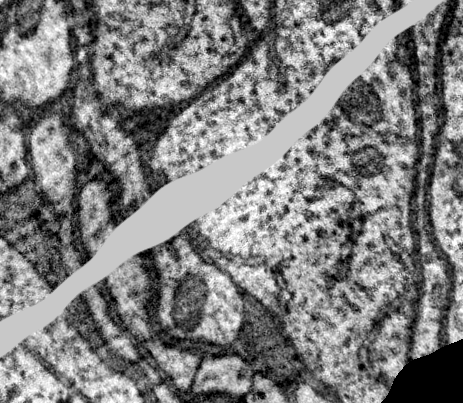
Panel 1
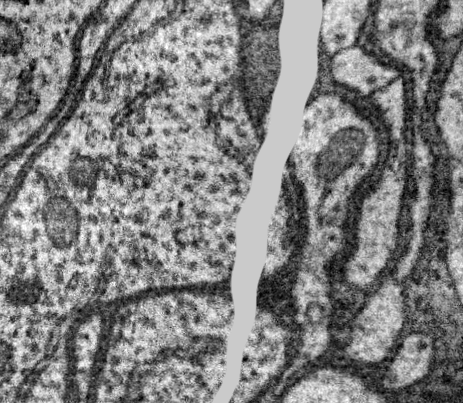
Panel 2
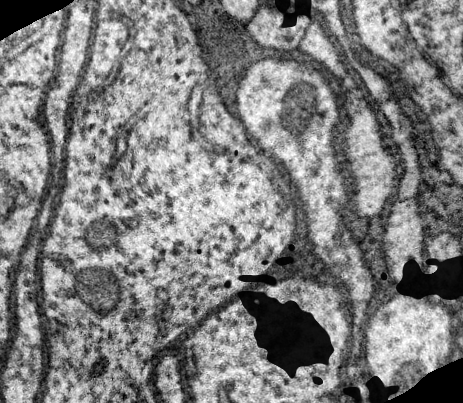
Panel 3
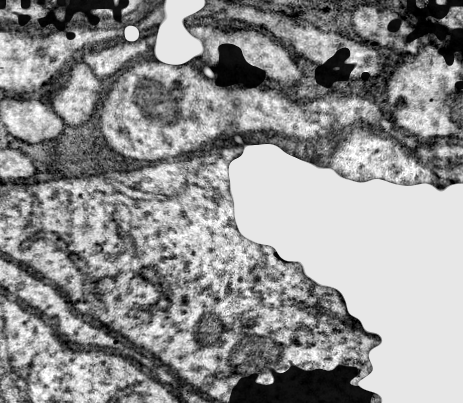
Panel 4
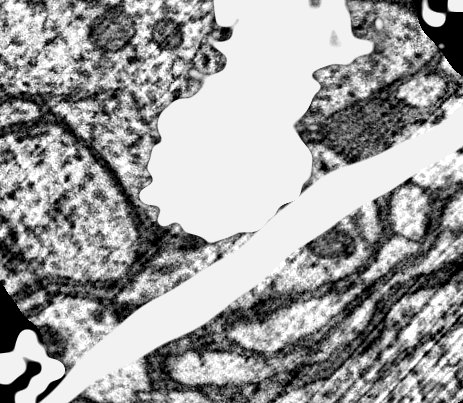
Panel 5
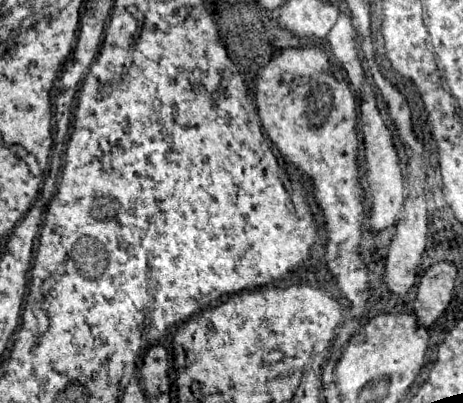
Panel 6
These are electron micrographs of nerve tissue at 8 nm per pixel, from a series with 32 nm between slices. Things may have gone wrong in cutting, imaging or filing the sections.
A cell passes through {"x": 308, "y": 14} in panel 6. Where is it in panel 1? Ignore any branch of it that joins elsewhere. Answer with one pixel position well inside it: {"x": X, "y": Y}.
{"x": 229, "y": 375}

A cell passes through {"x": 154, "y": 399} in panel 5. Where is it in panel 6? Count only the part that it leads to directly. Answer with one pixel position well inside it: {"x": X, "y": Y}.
{"x": 438, "y": 283}

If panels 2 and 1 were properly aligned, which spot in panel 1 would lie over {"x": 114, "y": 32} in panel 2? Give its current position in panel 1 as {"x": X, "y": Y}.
{"x": 414, "y": 299}

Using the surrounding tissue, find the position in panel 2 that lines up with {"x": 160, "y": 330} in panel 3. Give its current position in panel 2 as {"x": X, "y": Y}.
{"x": 100, "y": 287}

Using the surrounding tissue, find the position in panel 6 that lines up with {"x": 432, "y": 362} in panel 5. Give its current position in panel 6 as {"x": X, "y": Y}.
{"x": 450, "y": 39}

